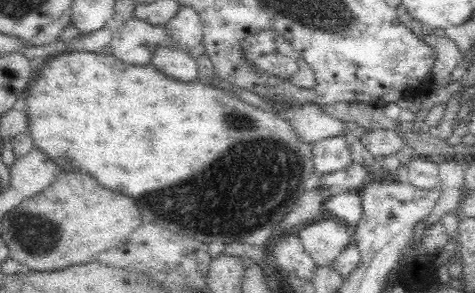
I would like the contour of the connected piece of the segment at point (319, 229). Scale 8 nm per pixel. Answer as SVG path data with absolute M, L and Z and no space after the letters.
M322 216L320 220L299 227L297 235L307 253L319 267L329 267L339 257L339 253L353 241L352 229L343 222L328 216Z

